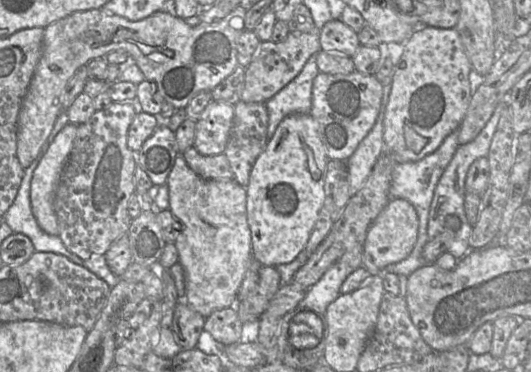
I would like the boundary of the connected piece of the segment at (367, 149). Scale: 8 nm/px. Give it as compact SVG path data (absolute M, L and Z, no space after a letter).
M383 84L381 107L376 122L367 136L347 160L350 195L356 194L364 185L377 160L385 152L383 140L385 108L389 100L391 84Z

